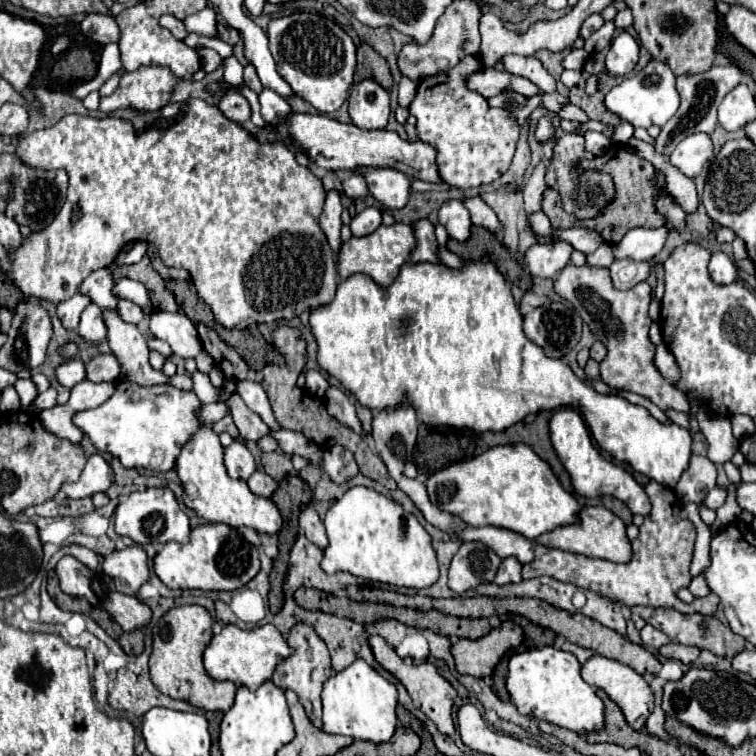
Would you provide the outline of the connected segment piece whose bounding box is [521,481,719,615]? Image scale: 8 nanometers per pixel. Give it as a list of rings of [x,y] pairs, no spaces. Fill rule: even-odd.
[[[649,481],[645,487],[645,493],[651,499],[651,513],[645,517],[645,523],[639,527],[639,537],[631,543],[633,545],[633,559],[625,565],[595,559],[595,557],[585,557],[577,553],[567,553],[561,549],[549,549],[543,545],[535,543],[535,559],[527,565],[523,565],[521,575],[523,579],[533,579],[541,575],[555,577],[557,581],[563,583],[573,583],[581,589],[589,589],[609,601],[615,601],[625,607],[633,605],[647,605],[647,607],[665,607],[665,609],[675,609],[679,613],[691,615],[691,613],[701,613],[701,615],[715,615],[717,611],[717,595],[709,593],[703,599],[695,599],[691,605],[683,603],[677,599],[675,591],[681,587],[689,587],[691,583],[691,557],[693,557],[693,543],[695,543],[695,527],[689,519],[681,517],[681,503],[675,497],[671,489],[665,489],[663,485]]]

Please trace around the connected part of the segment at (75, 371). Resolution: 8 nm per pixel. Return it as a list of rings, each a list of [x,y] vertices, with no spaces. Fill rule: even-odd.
[[[71,361],[61,367],[57,367],[57,379],[63,387],[75,387],[77,383],[85,381],[85,363],[83,361]]]

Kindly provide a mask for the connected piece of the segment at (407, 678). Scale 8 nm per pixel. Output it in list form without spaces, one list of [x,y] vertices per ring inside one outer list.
[[[373,635],[373,639],[369,639],[369,647],[373,647],[373,655],[377,659],[377,663],[389,671],[391,675],[395,675],[401,685],[407,689],[409,697],[413,699],[413,705],[417,709],[421,709],[435,725],[441,733],[445,735],[453,735],[455,733],[455,727],[453,727],[453,717],[451,717],[451,709],[453,709],[453,703],[455,703],[455,697],[457,697],[457,691],[451,687],[449,681],[445,681],[435,665],[431,663],[421,663],[421,665],[405,665],[405,661],[395,653],[395,649],[391,645],[387,645],[385,639],[381,639],[379,635]]]

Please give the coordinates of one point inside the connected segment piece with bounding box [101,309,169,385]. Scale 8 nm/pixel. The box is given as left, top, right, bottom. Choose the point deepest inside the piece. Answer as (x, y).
(126, 342)

